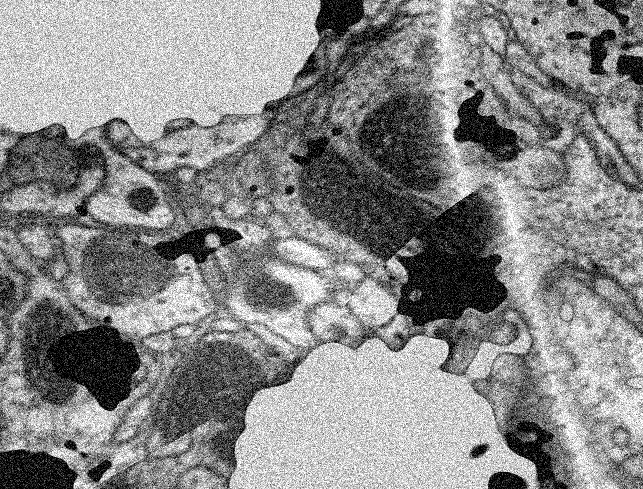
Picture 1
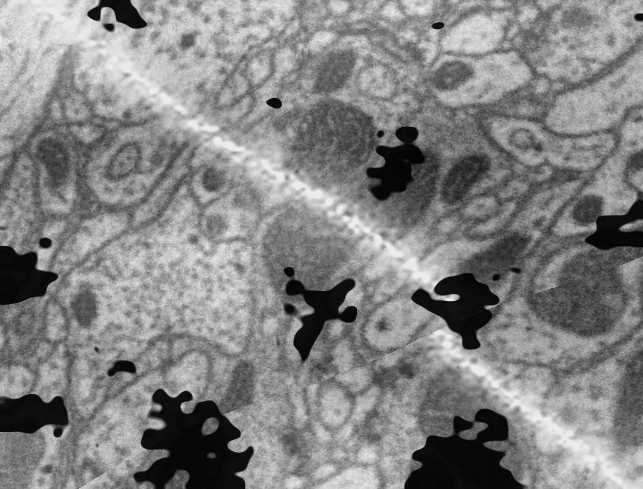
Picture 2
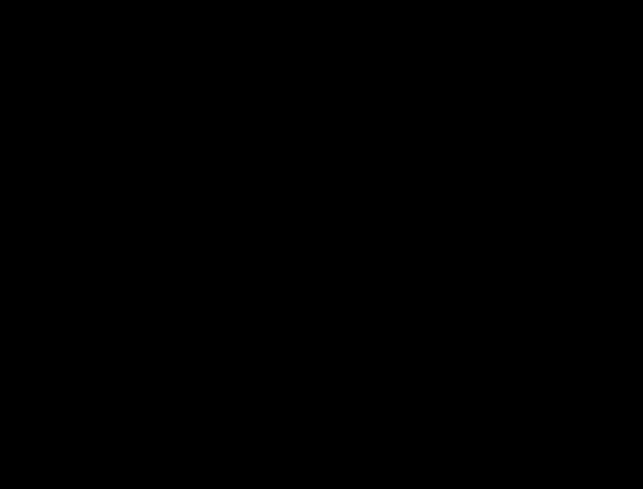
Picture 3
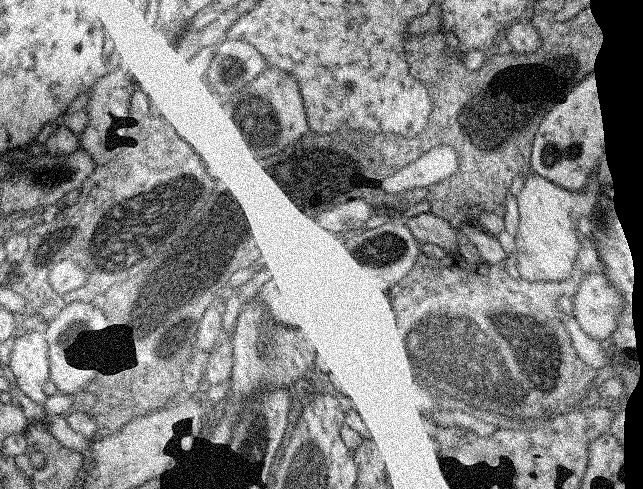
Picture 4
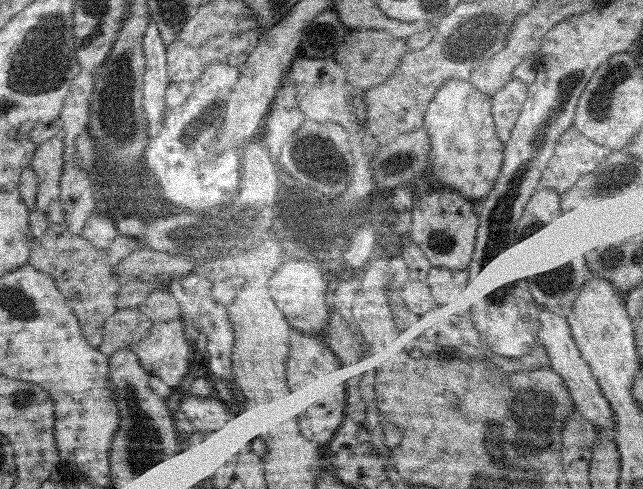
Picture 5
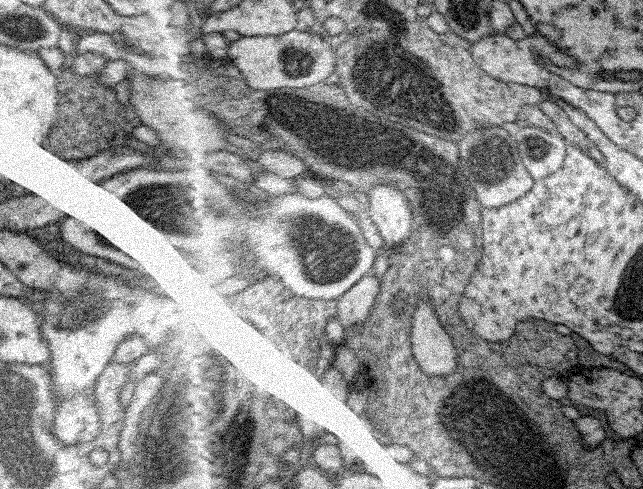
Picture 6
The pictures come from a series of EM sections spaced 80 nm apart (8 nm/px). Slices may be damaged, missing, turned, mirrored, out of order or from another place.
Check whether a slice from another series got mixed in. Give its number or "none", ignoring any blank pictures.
5

